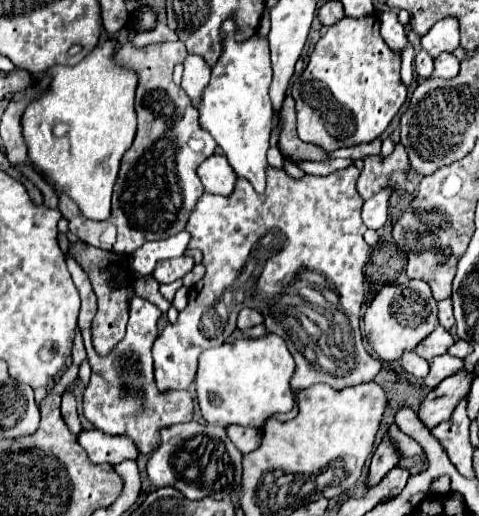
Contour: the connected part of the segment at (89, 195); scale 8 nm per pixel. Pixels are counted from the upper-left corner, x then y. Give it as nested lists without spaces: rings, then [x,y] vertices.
[[[109,39],[95,47],[77,65],[55,65],[47,73],[51,75],[49,91],[41,99],[33,101],[23,117],[23,137],[29,147],[29,161],[41,169],[41,175],[59,191],[69,195],[81,209],[83,215],[95,221],[103,221],[111,213],[111,193],[117,179],[119,163],[123,153],[129,149],[137,129],[137,117],[133,111],[133,95],[137,87],[137,75],[113,61],[115,41]]]

